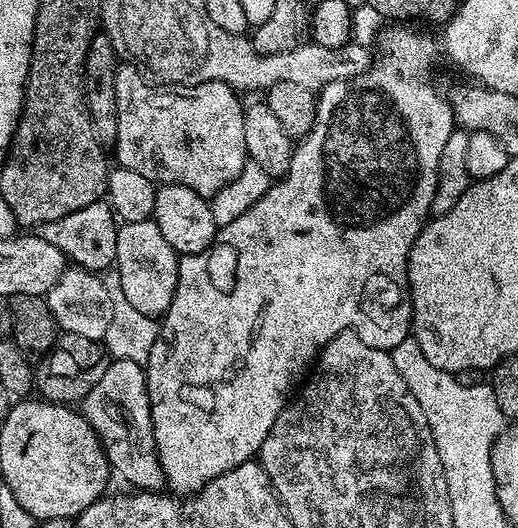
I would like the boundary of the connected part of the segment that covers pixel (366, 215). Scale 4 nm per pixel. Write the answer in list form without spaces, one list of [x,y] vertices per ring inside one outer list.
[[[405,25],[390,27],[393,28],[381,35],[381,64],[378,67],[377,64],[370,66],[369,70],[359,77],[335,81],[319,91],[314,124],[311,125],[310,132],[294,146],[289,171],[284,178],[278,178],[260,201],[246,209],[243,217],[237,217],[235,221],[231,221],[231,225],[220,228],[220,238],[206,251],[182,255],[177,260],[179,281],[175,297],[164,313],[159,337],[151,347],[149,359],[143,364],[157,456],[161,458],[161,468],[168,490],[174,496],[188,497],[198,494],[215,477],[250,462],[260,452],[267,433],[271,433],[271,425],[275,425],[279,413],[290,402],[295,388],[306,378],[311,364],[339,333],[359,329],[359,334],[380,351],[389,351],[398,347],[404,339],[410,338],[413,302],[409,300],[409,254],[411,245],[431,218],[437,192],[439,157],[443,157],[443,147],[447,145],[447,139],[455,130],[455,120],[448,98],[444,94],[440,95],[427,80],[420,79],[421,71],[429,71],[433,67],[433,54],[437,47],[433,44],[432,37],[420,35],[417,31],[408,31],[405,28],[408,26]]]

